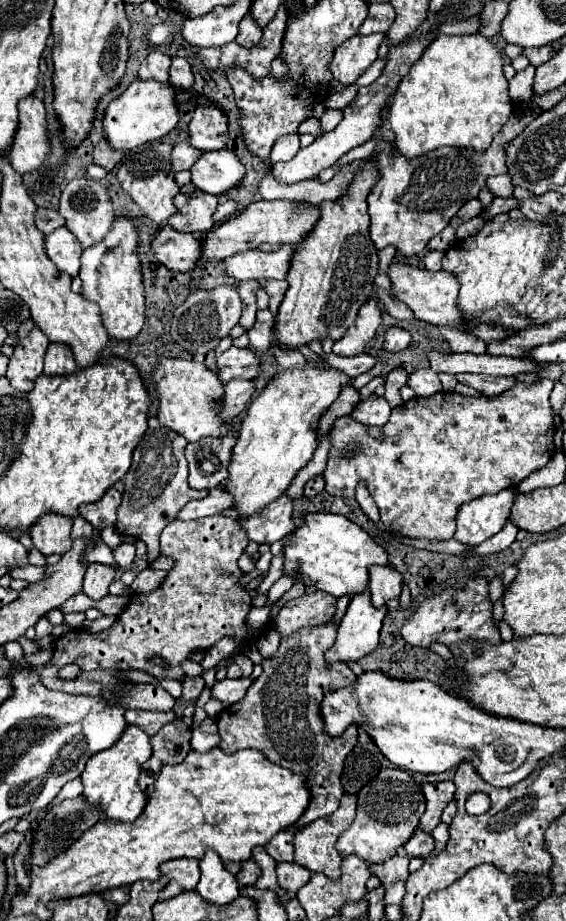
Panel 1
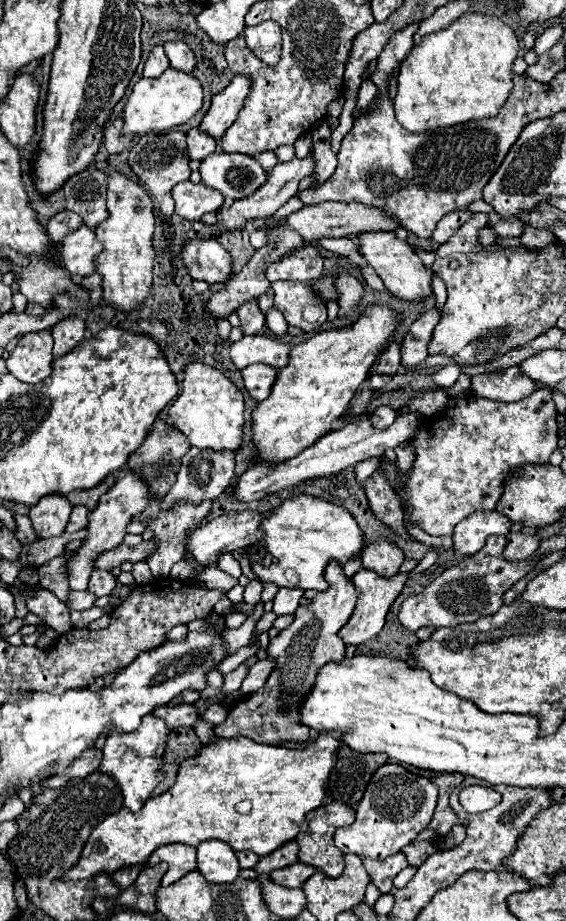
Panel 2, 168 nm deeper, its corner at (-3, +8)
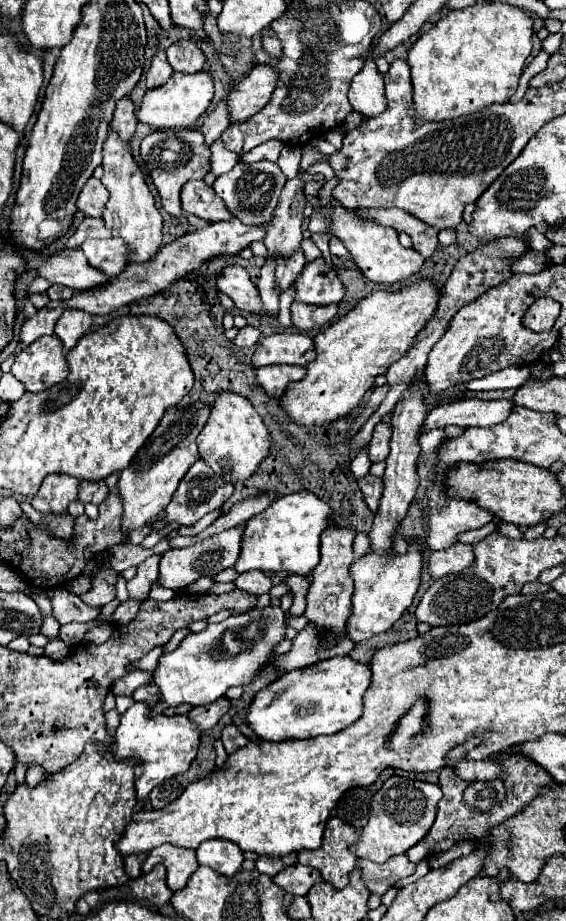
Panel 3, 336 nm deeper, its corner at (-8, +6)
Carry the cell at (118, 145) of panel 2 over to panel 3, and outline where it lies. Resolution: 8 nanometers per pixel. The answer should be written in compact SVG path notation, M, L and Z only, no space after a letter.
M123 97L117 103L117 109L113 113L113 121L111 121L111 129L117 131L119 139L123 139L125 143L129 143L135 135L135 127L137 127L137 119L135 119L135 105L129 101L129 97Z

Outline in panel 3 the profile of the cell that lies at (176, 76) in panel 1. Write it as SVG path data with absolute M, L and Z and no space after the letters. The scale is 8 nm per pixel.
M181 39L181 41L173 43L167 49L167 57L169 57L171 67L181 73L197 73L205 65L205 57L203 57L201 49L189 39Z

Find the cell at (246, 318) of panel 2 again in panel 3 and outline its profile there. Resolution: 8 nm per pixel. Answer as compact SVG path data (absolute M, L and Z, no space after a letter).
M247 325L247 327L243 327L243 329L239 329L239 333L237 333L237 337L233 339L233 343L235 345L239 345L239 347L253 347L257 341L259 341L259 327L253 327L253 325Z

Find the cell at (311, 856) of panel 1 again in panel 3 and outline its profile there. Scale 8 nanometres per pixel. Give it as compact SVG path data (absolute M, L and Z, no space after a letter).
M331 817L325 827L323 845L317 851L301 851L299 863L319 869L321 877L337 889L349 883L349 871L357 865L357 857L349 851L349 845L359 839L353 825L339 817Z

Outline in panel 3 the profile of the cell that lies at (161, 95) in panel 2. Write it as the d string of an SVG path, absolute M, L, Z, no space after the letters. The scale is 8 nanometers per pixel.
M173 73L171 79L157 87L149 89L143 95L141 107L137 111L137 121L155 127L155 129L179 129L179 127L191 127L209 107L213 99L213 81L209 73Z

